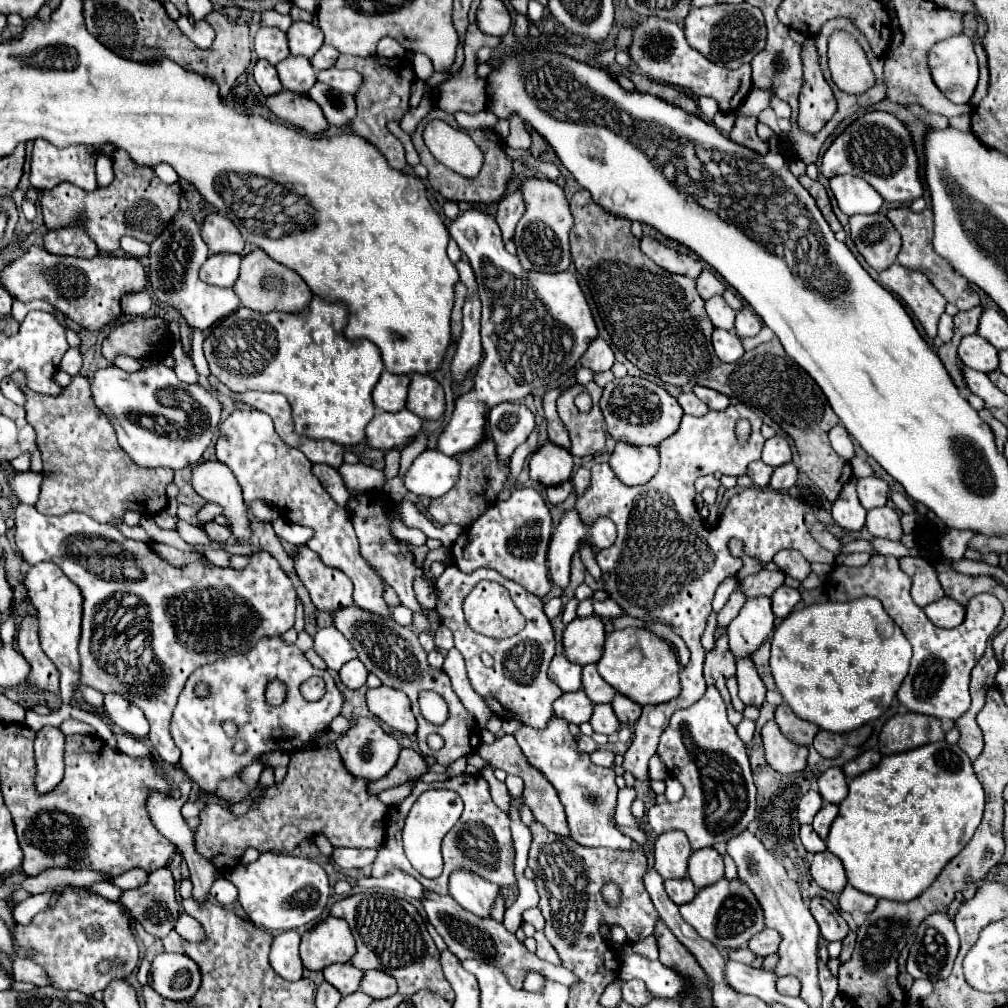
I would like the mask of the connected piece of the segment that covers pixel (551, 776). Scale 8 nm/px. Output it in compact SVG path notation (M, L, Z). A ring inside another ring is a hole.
M553 716L551 724L545 730L535 730L523 726L515 734L525 758L531 766L539 768L547 780L555 786L557 796L565 808L571 838L583 846L603 846L611 850L631 850L633 840L625 836L615 826L615 808L617 808L617 784L613 768L595 766L589 760L589 754L579 754L575 750L575 740L563 718Z

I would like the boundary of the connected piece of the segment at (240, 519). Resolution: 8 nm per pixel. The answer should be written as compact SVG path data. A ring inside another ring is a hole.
M207 460L193 466L193 488L207 502L213 502L223 508L223 516L227 518L227 528L231 534L241 540L251 536L251 524L247 518L247 504L243 502L241 488L233 476L233 472L217 464L217 460Z

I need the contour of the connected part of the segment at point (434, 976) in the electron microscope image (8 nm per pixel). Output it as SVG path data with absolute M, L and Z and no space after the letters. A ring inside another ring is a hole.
M365 892L335 902L331 906L331 914L337 918L345 918L357 940L357 954L351 958L353 966L357 966L359 970L377 968L391 974L399 984L399 994L431 990L447 1000L453 1000L451 984L447 984L439 962L441 952L437 950L421 914L413 904L389 894Z

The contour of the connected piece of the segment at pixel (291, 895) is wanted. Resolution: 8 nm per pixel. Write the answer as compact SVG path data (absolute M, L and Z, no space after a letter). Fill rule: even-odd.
M265 852L251 864L237 864L223 874L239 890L239 902L255 926L293 930L321 916L329 898L327 872L313 860L295 854Z

